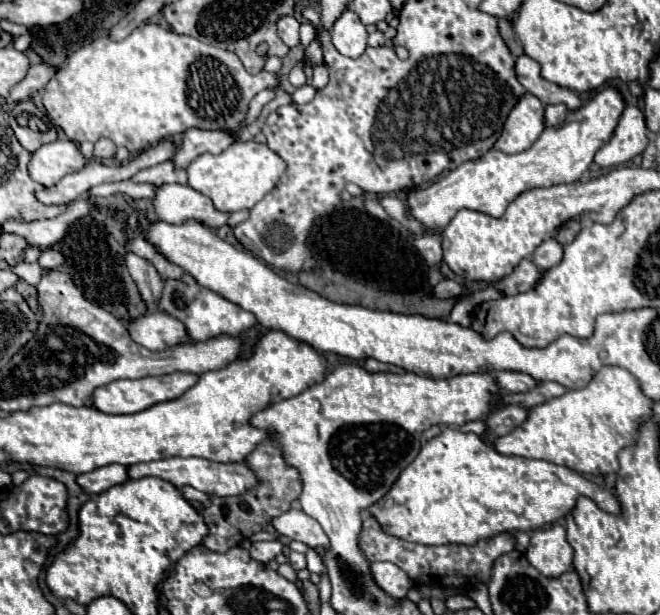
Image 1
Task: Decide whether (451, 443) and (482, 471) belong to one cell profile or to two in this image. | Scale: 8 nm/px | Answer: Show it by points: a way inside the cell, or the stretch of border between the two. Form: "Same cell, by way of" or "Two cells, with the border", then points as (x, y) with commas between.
Same cell, by way of (467, 456)

